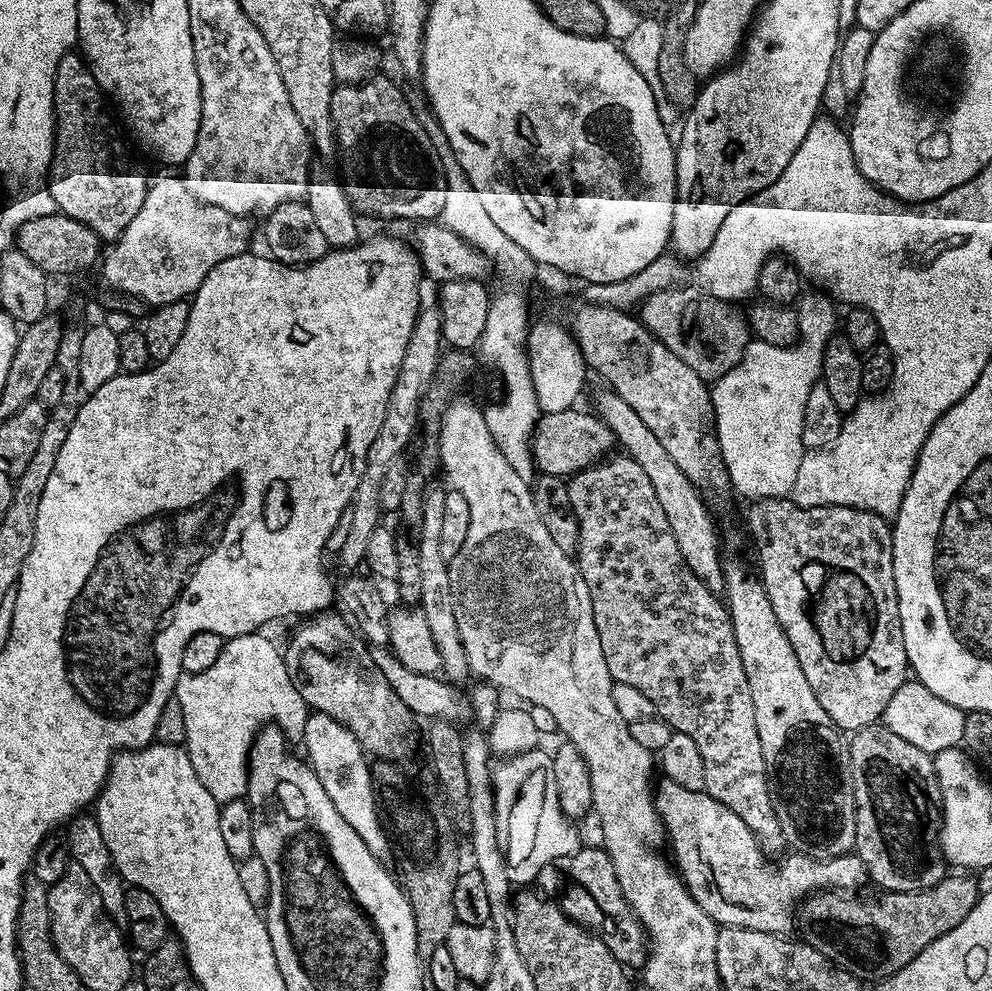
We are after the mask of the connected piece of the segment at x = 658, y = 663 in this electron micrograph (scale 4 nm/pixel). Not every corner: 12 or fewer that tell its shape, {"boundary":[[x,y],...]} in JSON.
{"boundary":[[626,454],[568,480],[617,684],[786,845],[725,601]]}

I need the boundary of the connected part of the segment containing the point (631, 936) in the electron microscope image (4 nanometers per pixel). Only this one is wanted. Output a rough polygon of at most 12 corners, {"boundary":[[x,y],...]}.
{"boundary":[[603,847],[540,868],[545,897],[595,932],[619,964],[650,947]]}

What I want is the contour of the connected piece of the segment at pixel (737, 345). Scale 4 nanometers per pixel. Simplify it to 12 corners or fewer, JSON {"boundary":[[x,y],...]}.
{"boundary":[[673,286],[638,318],[704,383],[741,361],[747,317],[701,287]]}

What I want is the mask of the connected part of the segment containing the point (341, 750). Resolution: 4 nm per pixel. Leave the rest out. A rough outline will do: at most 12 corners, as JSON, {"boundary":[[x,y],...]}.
{"boundary":[[315,711],[302,744],[338,814],[382,862],[394,854],[356,736]]}

